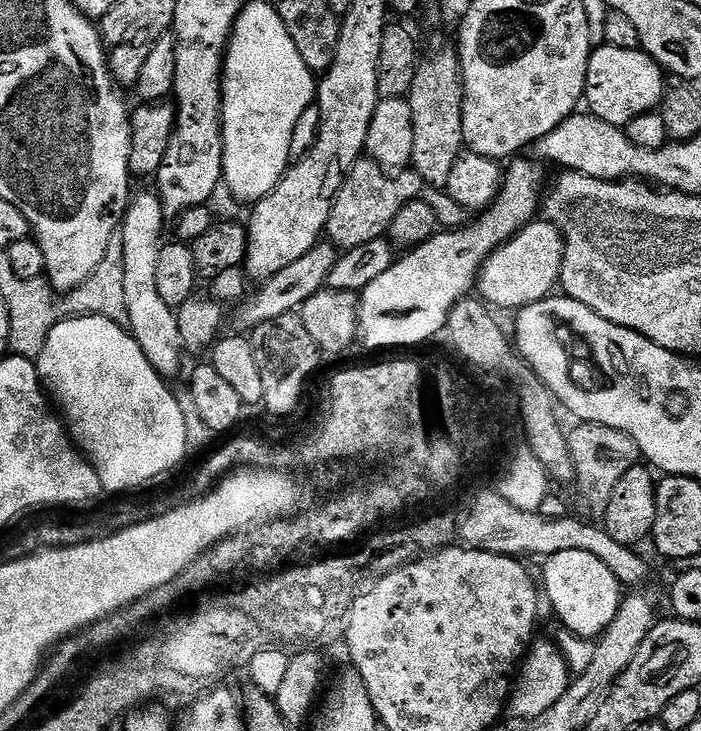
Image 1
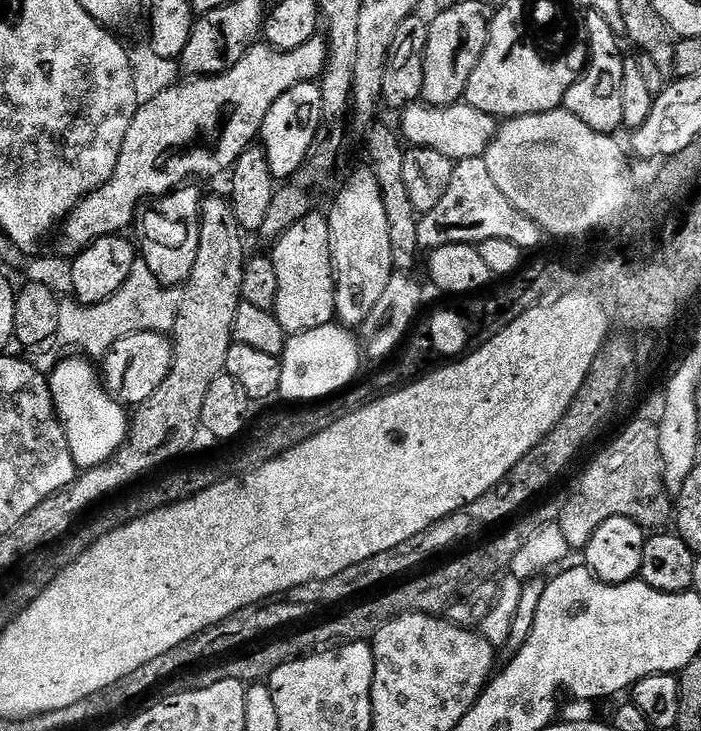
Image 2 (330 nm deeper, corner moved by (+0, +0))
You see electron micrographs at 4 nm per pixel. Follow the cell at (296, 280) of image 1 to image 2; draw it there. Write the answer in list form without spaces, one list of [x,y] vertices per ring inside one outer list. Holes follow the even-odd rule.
[[[141,330],[114,342],[114,346],[102,357],[102,383],[108,395],[125,406],[139,406],[146,402],[146,398],[150,398],[154,390],[166,382],[166,374],[170,374],[172,369],[173,351],[173,341],[162,332]]]

